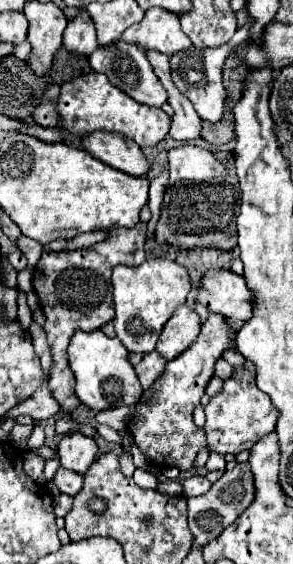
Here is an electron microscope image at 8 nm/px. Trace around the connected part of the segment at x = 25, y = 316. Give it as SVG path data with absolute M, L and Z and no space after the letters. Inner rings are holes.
M19 292L19 322L21 322L21 326L27 330L29 326L31 326L31 310L29 310L29 306L27 306L27 300L25 300L25 294L21 294Z

